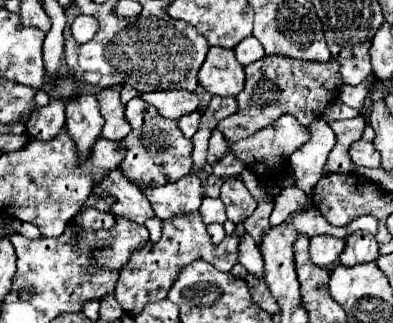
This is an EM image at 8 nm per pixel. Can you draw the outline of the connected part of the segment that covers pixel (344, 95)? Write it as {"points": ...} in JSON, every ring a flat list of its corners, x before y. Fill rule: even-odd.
{"points":[[368,76,364,82,360,82,358,86,346,86,342,84,340,86,340,100,348,106,354,106,356,110,360,110,364,106,364,100,368,96,368,86,372,84,372,76]]}

